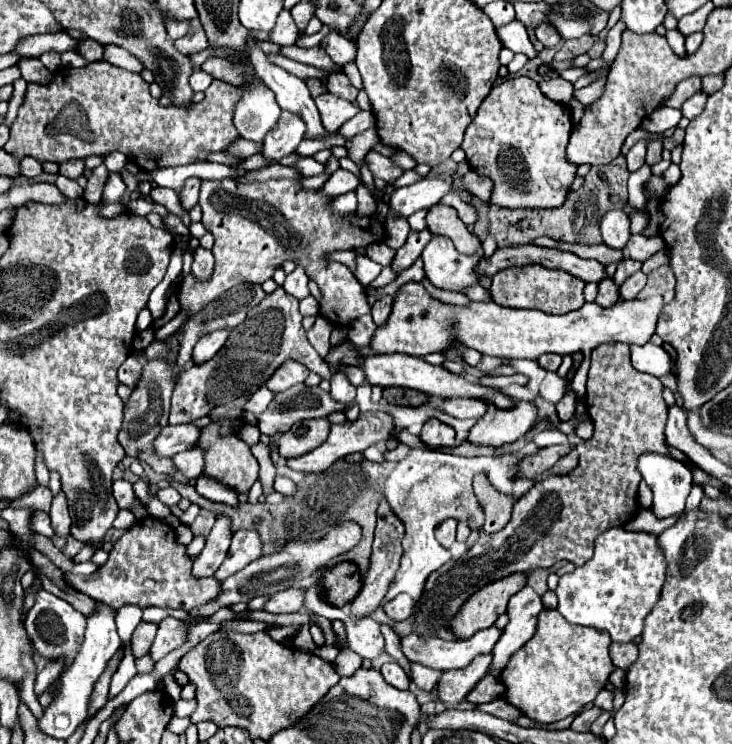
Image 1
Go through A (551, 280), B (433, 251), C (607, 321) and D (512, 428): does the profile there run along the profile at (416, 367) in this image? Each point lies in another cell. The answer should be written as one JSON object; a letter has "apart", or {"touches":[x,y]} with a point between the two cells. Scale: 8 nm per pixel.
{"A":"apart","B":"apart","C":{"touches":[393,352]},"D":{"touches":[504,408]}}

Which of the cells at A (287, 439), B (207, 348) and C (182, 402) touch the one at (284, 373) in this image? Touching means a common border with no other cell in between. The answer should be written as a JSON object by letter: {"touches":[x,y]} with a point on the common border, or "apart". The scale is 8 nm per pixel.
{"A":"apart","B":"apart","C":{"touches":[283,363]}}

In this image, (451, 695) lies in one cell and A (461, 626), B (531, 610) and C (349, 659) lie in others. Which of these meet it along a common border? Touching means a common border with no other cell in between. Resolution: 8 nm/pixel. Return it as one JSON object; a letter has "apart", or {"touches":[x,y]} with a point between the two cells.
{"A":"apart","B":{"touches":[489,664]},"C":"apart"}

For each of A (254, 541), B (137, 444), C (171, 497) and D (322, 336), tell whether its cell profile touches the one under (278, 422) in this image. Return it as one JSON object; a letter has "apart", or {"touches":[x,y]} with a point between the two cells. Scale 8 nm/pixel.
{"A":"apart","B":"apart","C":"apart","D":"apart"}

